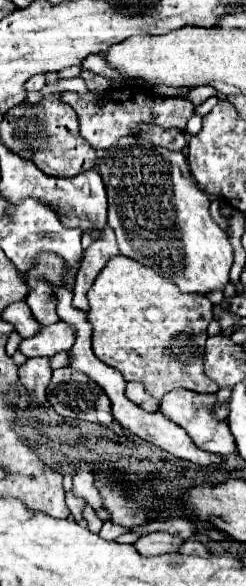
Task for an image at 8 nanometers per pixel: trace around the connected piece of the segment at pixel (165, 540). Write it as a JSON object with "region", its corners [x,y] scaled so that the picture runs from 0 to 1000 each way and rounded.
{"region":[[[618,908],[618,911],[577,911],[545,932],[577,949],[642,949],[675,942],[715,942],[740,928],[740,918],[667,911],[667,908]]]}

